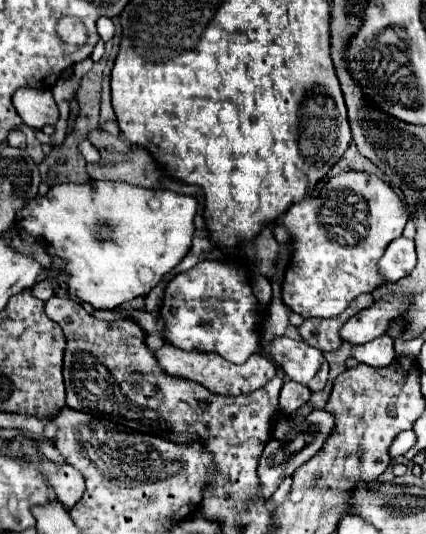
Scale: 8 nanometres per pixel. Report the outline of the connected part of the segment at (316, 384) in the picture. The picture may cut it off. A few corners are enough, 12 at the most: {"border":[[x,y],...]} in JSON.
{"border":[[282,336],[268,350],[288,378],[320,392],[328,362],[318,348]]}

